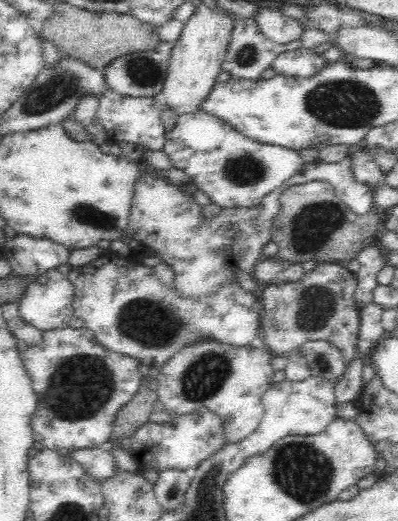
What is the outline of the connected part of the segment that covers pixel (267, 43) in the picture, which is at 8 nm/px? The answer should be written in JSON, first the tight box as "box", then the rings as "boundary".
{"box":[221,17,299,80],"boundary":[[[234,17],[221,71],[240,79],[255,80],[278,55],[298,48],[299,44],[280,45],[268,39],[254,18]]]}

